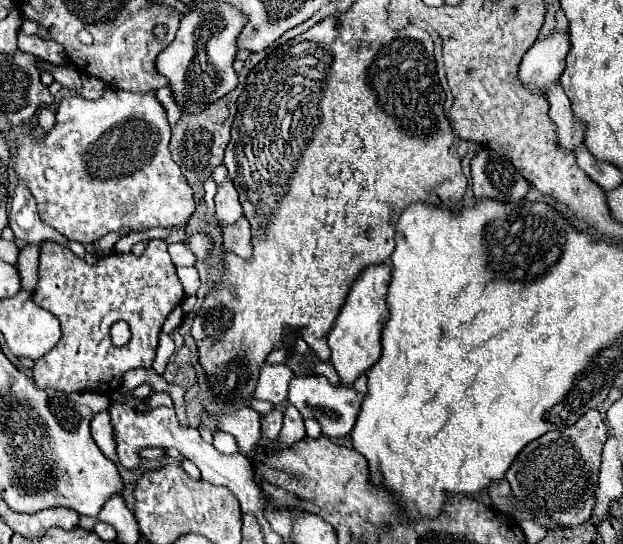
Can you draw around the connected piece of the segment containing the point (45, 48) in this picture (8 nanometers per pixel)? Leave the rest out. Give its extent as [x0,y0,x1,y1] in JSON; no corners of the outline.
[17,30,67,66]

